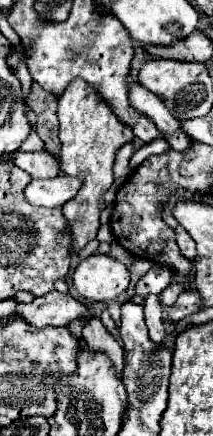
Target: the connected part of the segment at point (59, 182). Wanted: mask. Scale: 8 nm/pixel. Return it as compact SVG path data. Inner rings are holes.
M52 177L52 179L32 179L26 189L26 201L34 207L62 207L68 199L72 199L80 189L80 179L74 177Z

